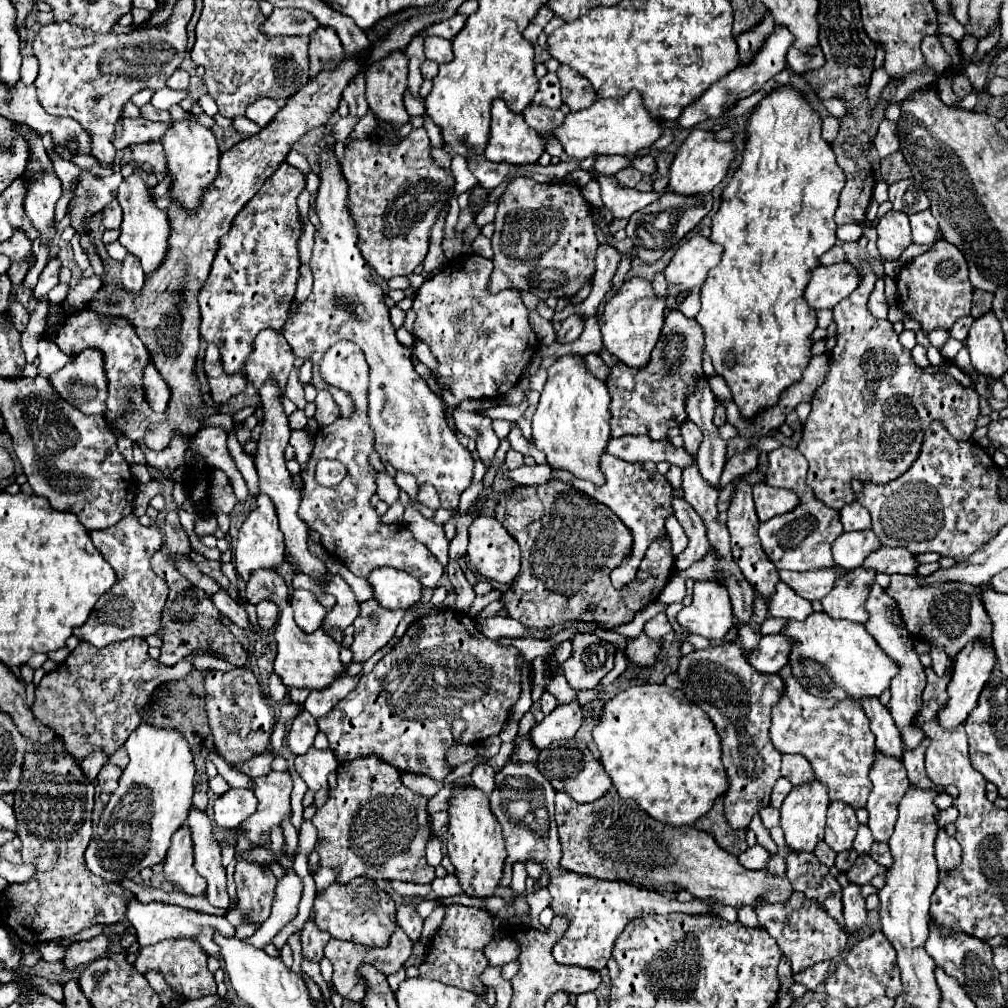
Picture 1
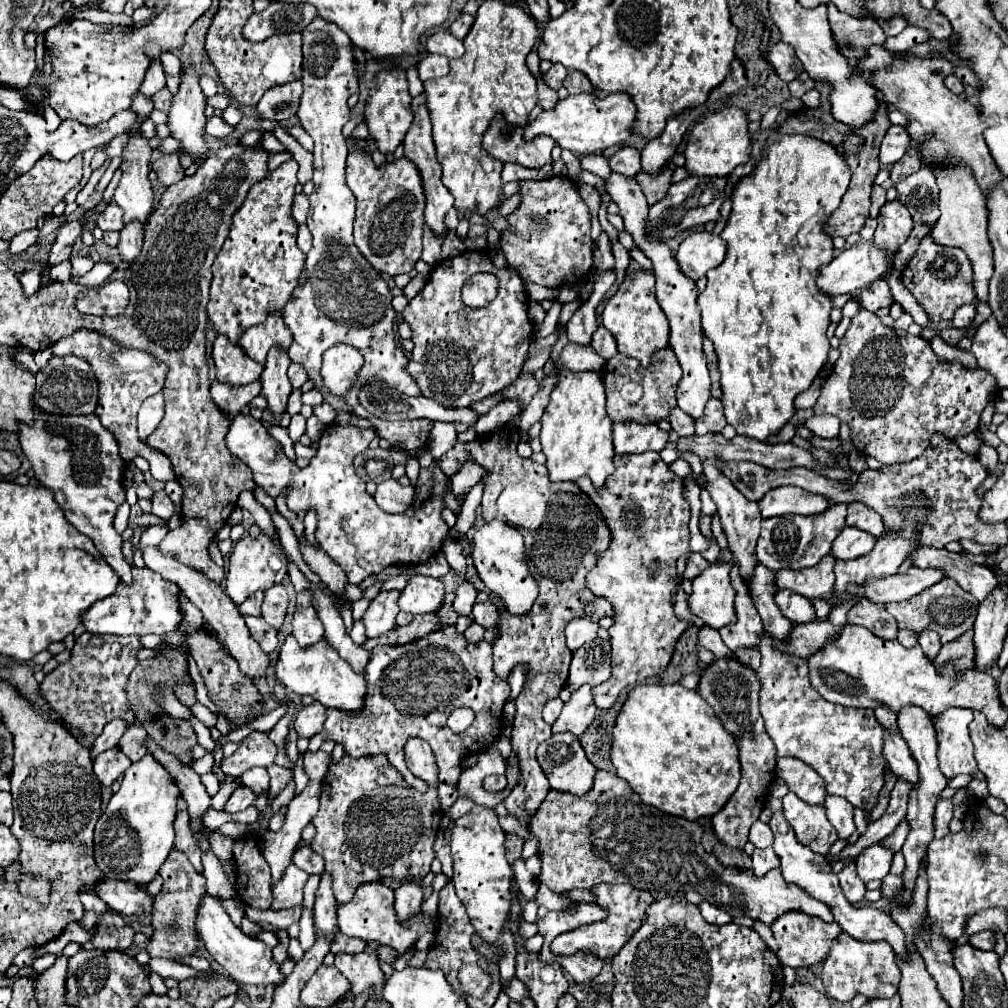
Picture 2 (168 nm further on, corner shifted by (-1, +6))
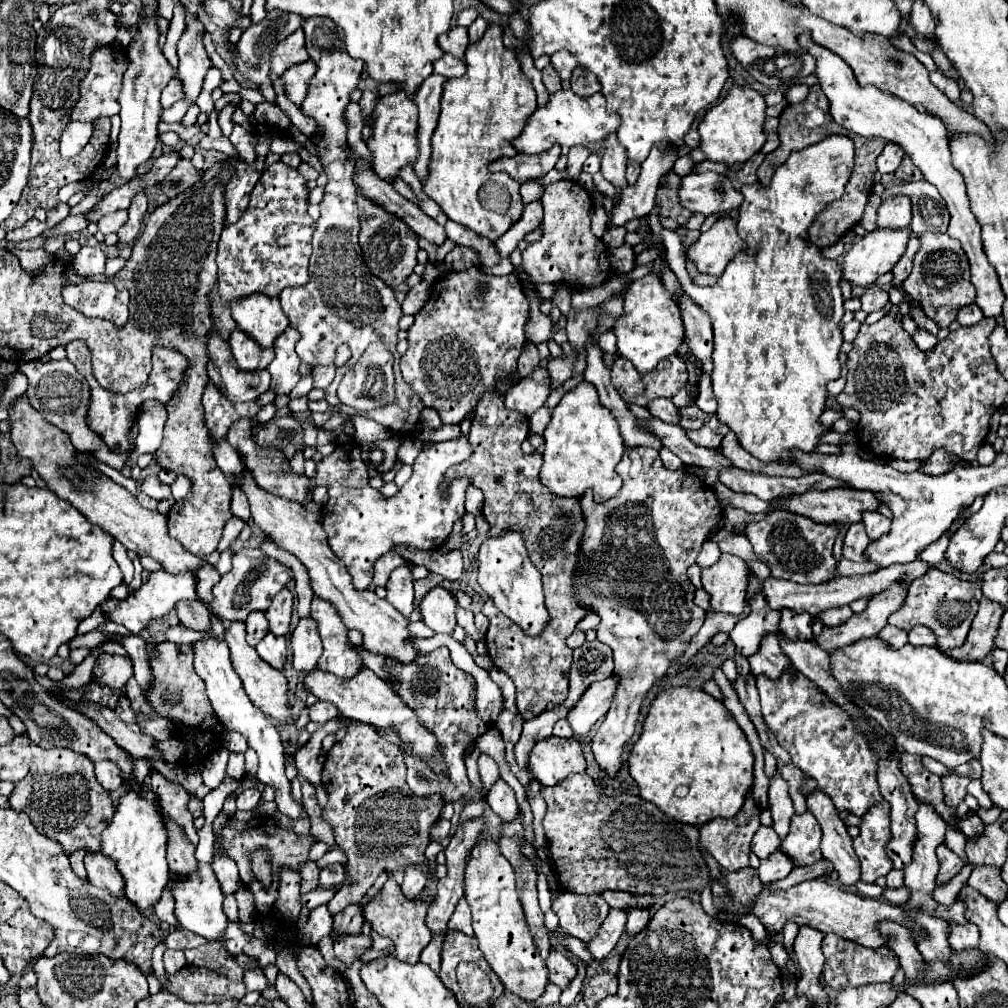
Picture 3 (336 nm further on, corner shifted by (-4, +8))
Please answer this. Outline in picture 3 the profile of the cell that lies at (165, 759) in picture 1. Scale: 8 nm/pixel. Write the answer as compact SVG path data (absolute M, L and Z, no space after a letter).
M145 786L143 792L127 790L117 808L111 824L101 832L101 852L115 860L117 870L125 878L125 896L141 910L153 906L163 886L169 882L169 868L167 868L167 828L165 828L165 814L161 812L159 796Z

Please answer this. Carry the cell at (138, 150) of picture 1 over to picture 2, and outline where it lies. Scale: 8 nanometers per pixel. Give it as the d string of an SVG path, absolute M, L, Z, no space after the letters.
M164 154L162 158L158 158L152 164L152 170L158 174L158 180L160 180L160 184L164 188L172 186L174 182L178 182L178 180L182 180L186 176L184 168L178 162L178 154Z

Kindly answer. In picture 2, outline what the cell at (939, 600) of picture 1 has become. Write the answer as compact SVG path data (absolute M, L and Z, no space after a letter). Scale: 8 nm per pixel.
M950 578L936 582L934 586L926 588L922 594L916 594L914 598L910 598L906 602L892 602L886 606L886 610L896 618L898 628L906 628L906 630L912 630L916 634L926 630L926 628L934 630L942 636L942 644L956 640L958 636L962 636L966 630L970 630L974 626L976 608L978 608L978 600L972 594L968 594L966 590L962 590Z

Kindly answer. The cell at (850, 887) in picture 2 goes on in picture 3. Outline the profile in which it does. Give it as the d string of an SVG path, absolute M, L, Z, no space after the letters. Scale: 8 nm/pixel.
M817 788L807 796L807 810L821 824L821 852L827 860L833 862L833 868L839 872L839 882L845 888L855 888L855 884L861 880L861 864L857 854L853 852L853 838L847 834L847 826L839 818L833 800L821 788Z

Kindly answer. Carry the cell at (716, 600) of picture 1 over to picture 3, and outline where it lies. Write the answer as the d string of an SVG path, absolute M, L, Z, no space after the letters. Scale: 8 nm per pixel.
M721 554L719 562L703 568L703 590L711 596L709 604L717 612L739 616L745 610L749 570L747 564L733 554Z

